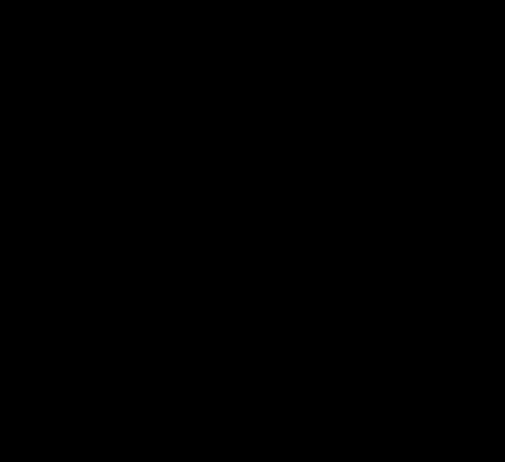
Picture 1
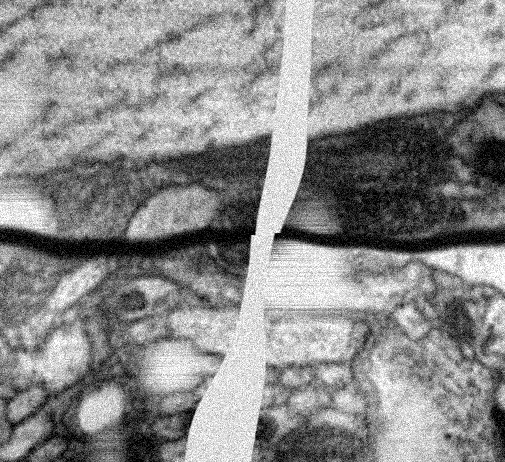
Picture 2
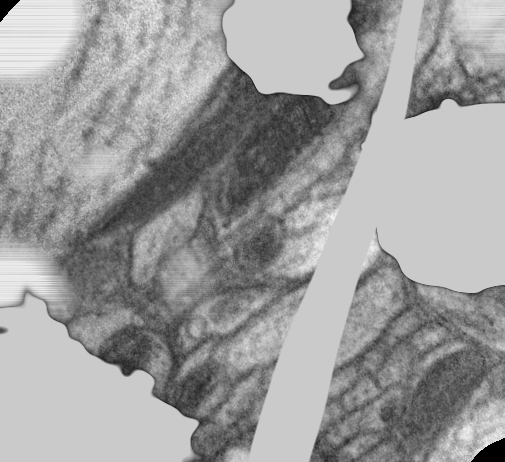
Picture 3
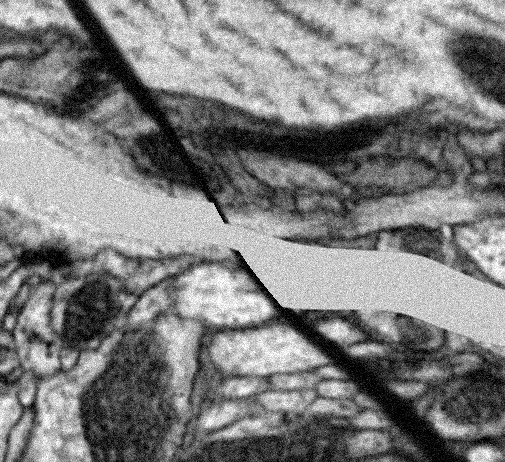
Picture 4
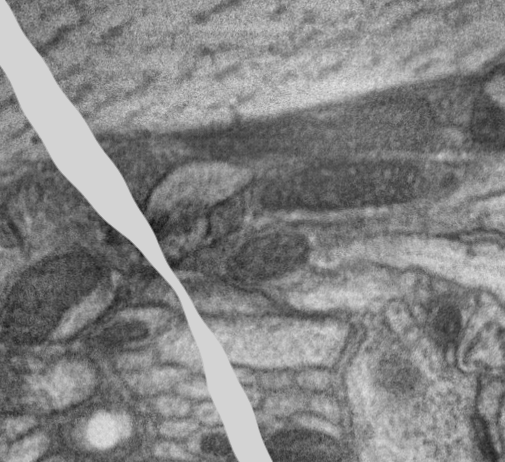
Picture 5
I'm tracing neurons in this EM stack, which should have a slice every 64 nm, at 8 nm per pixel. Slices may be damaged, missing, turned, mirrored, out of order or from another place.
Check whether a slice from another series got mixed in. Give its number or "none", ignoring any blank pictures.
none

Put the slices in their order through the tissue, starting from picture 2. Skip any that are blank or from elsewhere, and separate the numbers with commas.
2, 5, 3, 4

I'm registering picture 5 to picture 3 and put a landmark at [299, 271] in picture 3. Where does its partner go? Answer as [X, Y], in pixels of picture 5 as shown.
[288, 301]

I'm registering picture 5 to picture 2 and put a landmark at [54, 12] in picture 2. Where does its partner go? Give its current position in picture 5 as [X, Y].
[97, 0]

